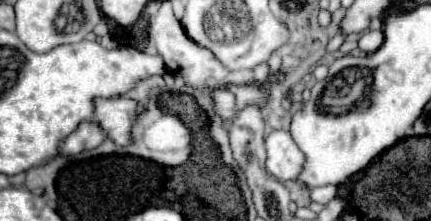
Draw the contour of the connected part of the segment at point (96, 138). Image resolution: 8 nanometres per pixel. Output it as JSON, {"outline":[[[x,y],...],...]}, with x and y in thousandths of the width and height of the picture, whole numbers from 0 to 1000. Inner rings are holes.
{"outline":[[[197,543],[179,570],[174,597],[155,615],[146,697],[174,697],[188,679],[206,679],[216,661],[230,661],[239,633],[244,633],[244,597],[234,588],[234,570],[216,543]]]}

